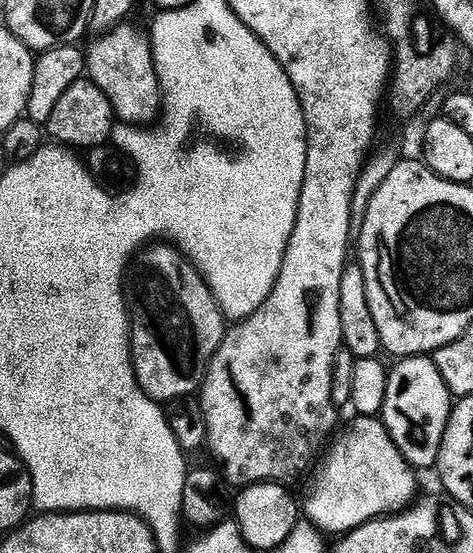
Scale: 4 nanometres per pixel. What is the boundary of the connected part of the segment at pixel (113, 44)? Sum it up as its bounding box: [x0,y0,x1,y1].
[86,23,163,127]

